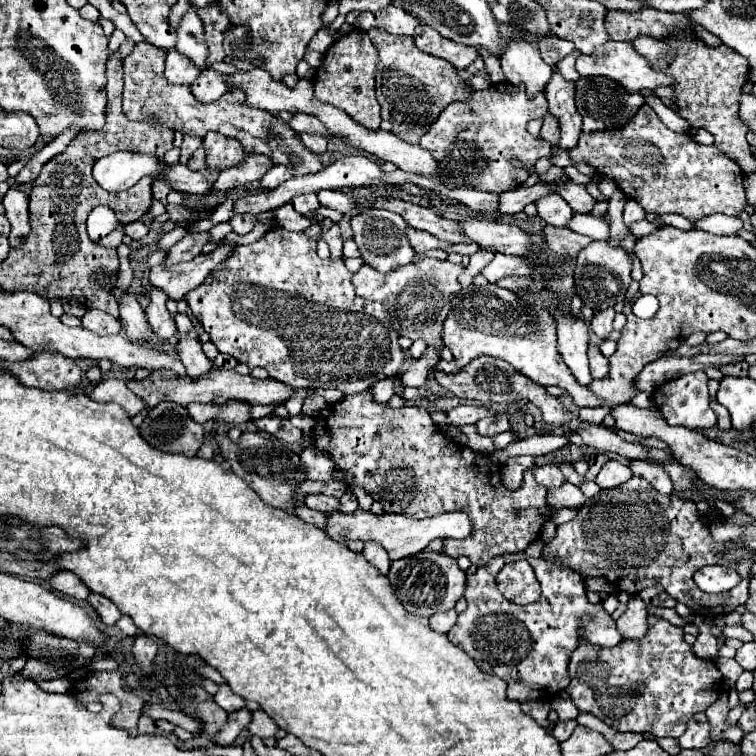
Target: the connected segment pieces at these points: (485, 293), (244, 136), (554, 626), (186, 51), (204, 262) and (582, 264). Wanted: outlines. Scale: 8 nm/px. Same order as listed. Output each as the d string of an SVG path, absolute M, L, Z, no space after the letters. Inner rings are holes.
M487 284L485 288L469 286L461 290L453 302L447 320L443 322L443 344L453 352L459 366L469 364L477 356L493 356L513 364L515 370L541 386L559 386L567 390L577 406L597 406L599 400L589 388L579 386L557 352L555 320L545 308L525 304L511 290Z
M139 42L133 52L123 60L123 112L131 120L139 118L149 118L151 114L157 114L161 124L167 124L171 130L181 130L181 132L191 132L199 138L203 138L209 130L221 132L225 136L237 138L245 152L259 152L269 156L275 164L287 164L295 168L295 176L311 174L321 170L321 162L313 152L309 152L297 134L275 114L263 112L257 108L249 108L243 104L243 92L241 90L229 90L225 92L219 100L213 104L199 104L189 86L175 86L169 84L163 78L163 62L165 62L165 50L151 46L149 42Z
M525 552L503 554L503 556L493 558L489 564L479 566L477 572L467 578L467 586L465 586L467 608L459 614L455 626L451 628L451 632L447 636L449 636L449 640L455 646L459 646L461 650L465 650L483 672L495 674L495 676L503 678L507 682L507 686L509 686L507 688L507 696L511 700L517 700L517 702L525 702L525 700L551 700L559 692L563 692L567 688L567 684L571 682L567 666L569 666L571 652L577 648L577 634L585 636L591 644L597 644L597 646L603 646L603 648L617 646L623 640L621 634L615 628L615 620L611 618L611 614L605 612L605 608L603 608L601 602L599 604L591 604L587 600L585 592L587 590L585 590L583 576L577 574L577 572L573 572L573 570L561 570L555 564L547 564L547 560L543 560L543 558L531 558ZM517 560L527 560L531 564L531 568L533 568L539 584L541 584L541 598L537 602L533 602L533 604L527 604L527 606L517 606L517 604L509 602L499 592L497 582L495 582L499 570L505 564L517 562ZM583 614L589 614L593 618L593 622L581 628L579 618Z
M191 4L187 8L187 12L183 14L179 26L175 28L177 32L177 46L175 50L183 56L187 56L195 66L203 70L207 70L205 66L205 58L207 58L207 44L205 44L205 32L203 32L203 22L197 16L197 6Z
M229 242L219 244L213 252L199 254L191 262L181 262L175 266L155 266L151 268L151 282L159 286L171 300L181 300L189 290L203 284L203 280L231 254L235 246Z
M591 242L577 256L575 292L585 306L591 306L593 310L605 310L625 300L625 292L631 284L629 272L631 272L631 262L629 254L623 248L611 248L609 242Z

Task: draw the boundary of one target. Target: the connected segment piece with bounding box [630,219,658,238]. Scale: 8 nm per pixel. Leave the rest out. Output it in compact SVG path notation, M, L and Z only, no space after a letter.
M646 219L637 222L631 226L630 231L637 237L641 238L645 235L653 233L658 228L657 225L648 222Z

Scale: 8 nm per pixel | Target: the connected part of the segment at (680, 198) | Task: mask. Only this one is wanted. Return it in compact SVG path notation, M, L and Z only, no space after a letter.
M643 104L639 108L639 112L635 114L635 118L621 130L603 130L603 132L595 132L595 134L581 134L579 144L569 152L569 156L575 162L591 164L597 172L613 178L617 182L617 186L625 192L625 196L639 202L645 212L681 214L687 220L697 222L697 220L711 216L715 212L739 216L749 206L745 188L743 188L741 168L731 158L723 156L723 152L719 152L719 148L715 148L713 144L705 146L705 144L695 142L685 132L679 134L679 132L669 130L659 120L659 116L655 114L655 110L649 104Z

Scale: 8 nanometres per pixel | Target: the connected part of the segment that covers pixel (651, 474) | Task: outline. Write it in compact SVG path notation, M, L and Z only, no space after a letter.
M635 460L635 462L629 464L629 468L633 470L633 474L639 474L639 476L643 476L645 480L649 480L649 484L651 484L659 494L671 494L671 492L673 492L671 478L667 476L663 464L645 462L645 460Z

